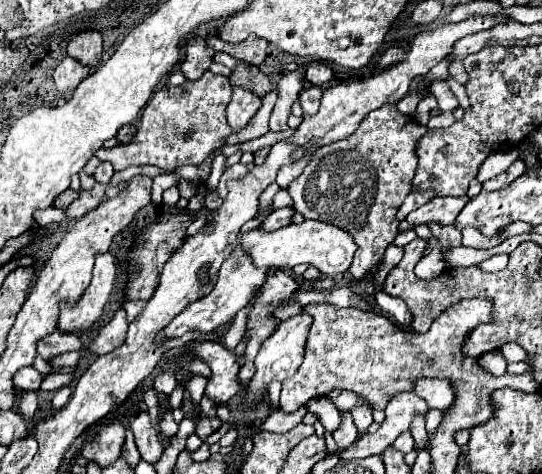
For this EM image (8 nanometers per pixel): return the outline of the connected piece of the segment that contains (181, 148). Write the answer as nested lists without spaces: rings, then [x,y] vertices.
[[[207,70],[199,80],[195,82],[187,80],[183,86],[177,86],[177,88],[169,84],[159,86],[143,108],[143,116],[139,120],[139,130],[135,138],[129,144],[117,144],[115,148],[101,148],[95,152],[95,156],[99,160],[111,162],[115,170],[125,170],[127,166],[133,166],[133,164],[153,164],[161,168],[163,172],[173,172],[175,168],[187,166],[187,164],[201,166],[217,148],[225,144],[225,140],[233,132],[229,128],[225,113],[226,106],[231,100],[231,92],[232,86],[229,78],[213,74],[211,70]]]

